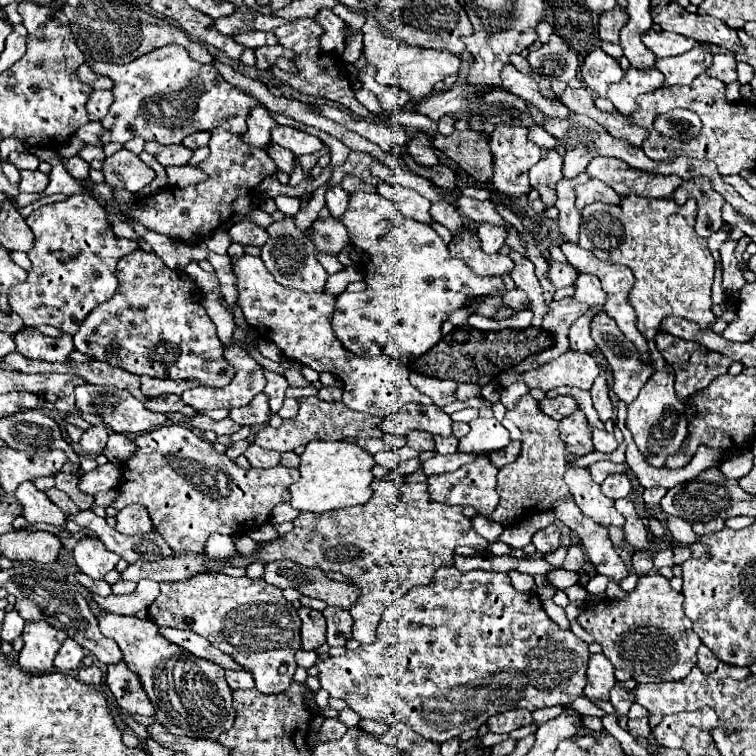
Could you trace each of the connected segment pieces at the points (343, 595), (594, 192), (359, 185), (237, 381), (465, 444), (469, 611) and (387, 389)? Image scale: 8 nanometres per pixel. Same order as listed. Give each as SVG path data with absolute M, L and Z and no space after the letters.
M277 560L265 564L263 580L277 588L297 588L303 596L319 598L327 606L347 608L359 600L359 588L349 582L335 582L319 568L305 568L291 560Z
M589 180L583 186L575 186L575 194L577 194L577 208L583 210L585 206L593 204L593 202L605 202L605 204L619 204L621 196L613 192L613 188L609 188L607 184L603 184L601 180Z
M345 176L343 178L343 190L345 192L357 192L357 190L363 190L363 192L375 192L375 186L369 186L369 184L365 184L365 182L361 182L359 178L355 178L355 176Z
M225 346L225 360L237 370L229 386L223 388L197 388L183 392L183 402L195 410L213 410L213 408L239 408L251 402L263 388L265 376L261 366L241 348Z
M475 418L469 422L469 426L471 426L469 434L465 438L461 438L461 442L459 442L459 452L489 454L493 450L505 448L511 442L509 432L495 418L489 418L489 420Z
M443 566L437 570L437 574L433 576L433 584L425 586L425 588L413 588L407 596L403 596L401 600L397 600L395 604L391 604L379 624L377 630L377 640L373 644L361 644L357 650L349 650L343 656L337 658L327 658L327 660L319 660L315 666L319 668L319 682L321 688L325 688L329 692L329 696L333 698L341 698L347 702L347 706L351 710L355 710L361 718L365 720L377 720L377 722L385 722L385 724L395 724L395 722L403 722L409 728L413 728L419 736L423 736L425 740L435 740L435 744L443 744L451 738L457 738L461 732L465 730L477 730L481 728L487 718L491 718L493 714L503 714L515 708L525 708L529 712L547 708L547 706L567 706L573 700L577 700L579 696L583 696L583 688L587 682L587 660L589 660L591 652L587 648L587 644L577 638L573 632L565 632L561 630L543 610L539 596L533 592L517 592L507 574L501 572L489 572L489 570L471 570L471 572L459 572L453 566Z
M241 256L233 260L233 270L237 276L239 308L245 314L247 324L261 336L275 342L285 358L309 366L317 372L331 372L343 380L343 402L371 416L391 416L405 404L433 404L433 400L417 392L409 382L409 370L395 362L393 358L379 356L355 356L347 352L331 330L331 318L335 310L335 296L317 292L295 292L273 280L259 256Z

